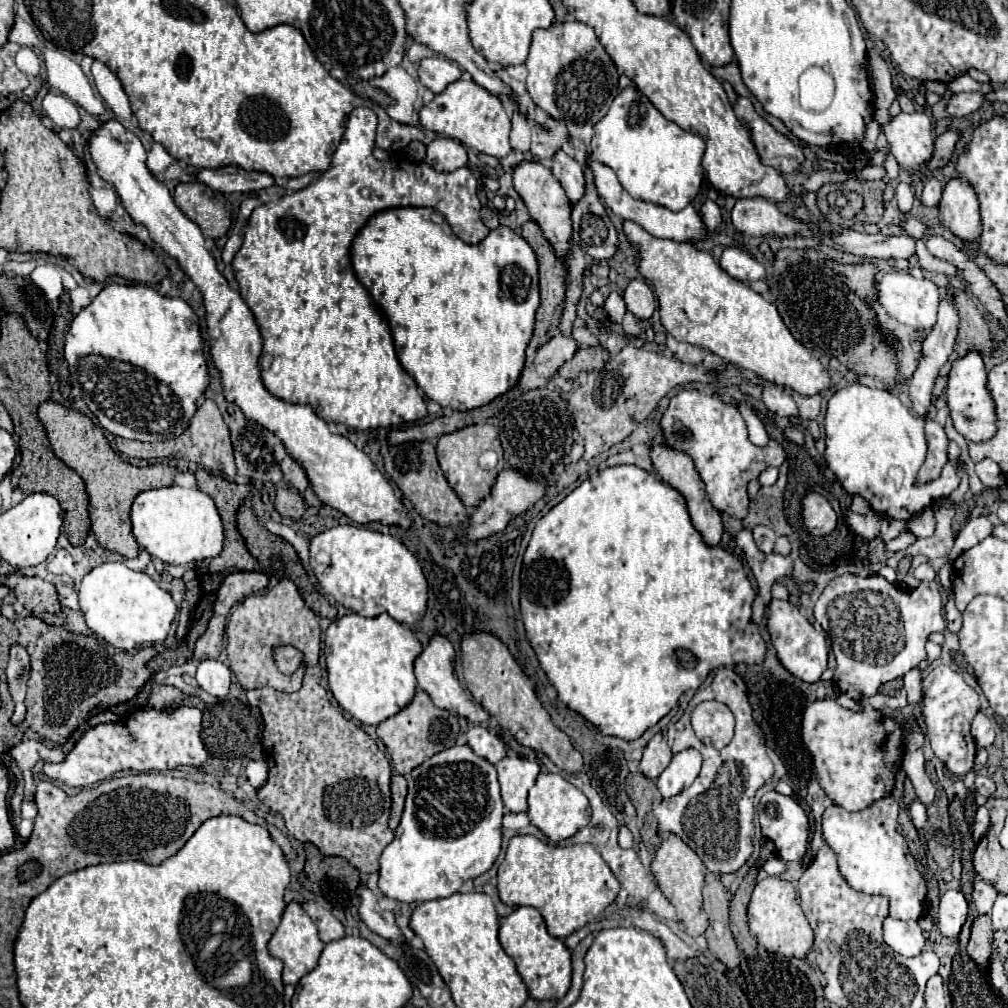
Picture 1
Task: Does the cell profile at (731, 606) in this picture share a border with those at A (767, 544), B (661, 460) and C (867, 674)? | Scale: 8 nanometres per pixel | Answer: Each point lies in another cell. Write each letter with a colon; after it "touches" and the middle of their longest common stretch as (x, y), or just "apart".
A: apart
B: touches (686, 508)
C: apart

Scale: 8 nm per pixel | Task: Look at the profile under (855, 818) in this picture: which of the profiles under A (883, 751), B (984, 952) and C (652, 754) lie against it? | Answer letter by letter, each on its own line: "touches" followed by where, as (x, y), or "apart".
A: touches (860, 809)
B: apart
C: apart

